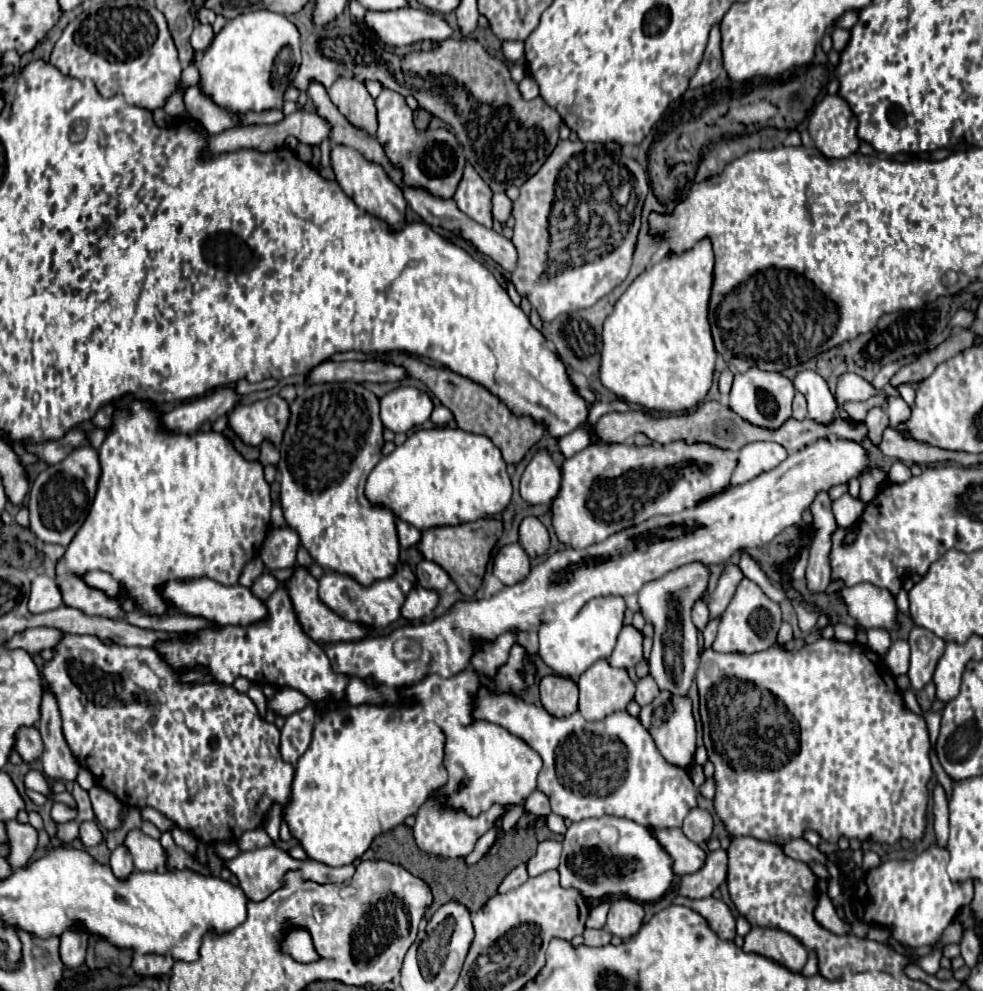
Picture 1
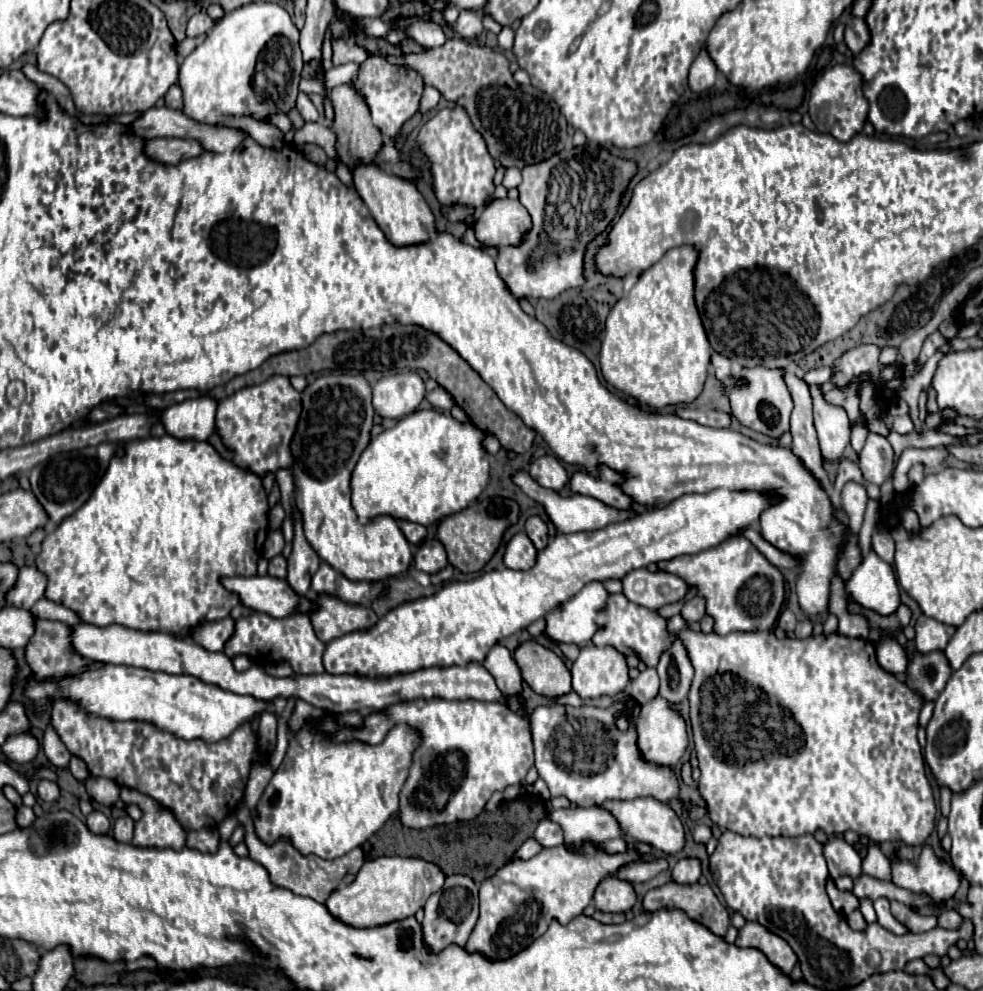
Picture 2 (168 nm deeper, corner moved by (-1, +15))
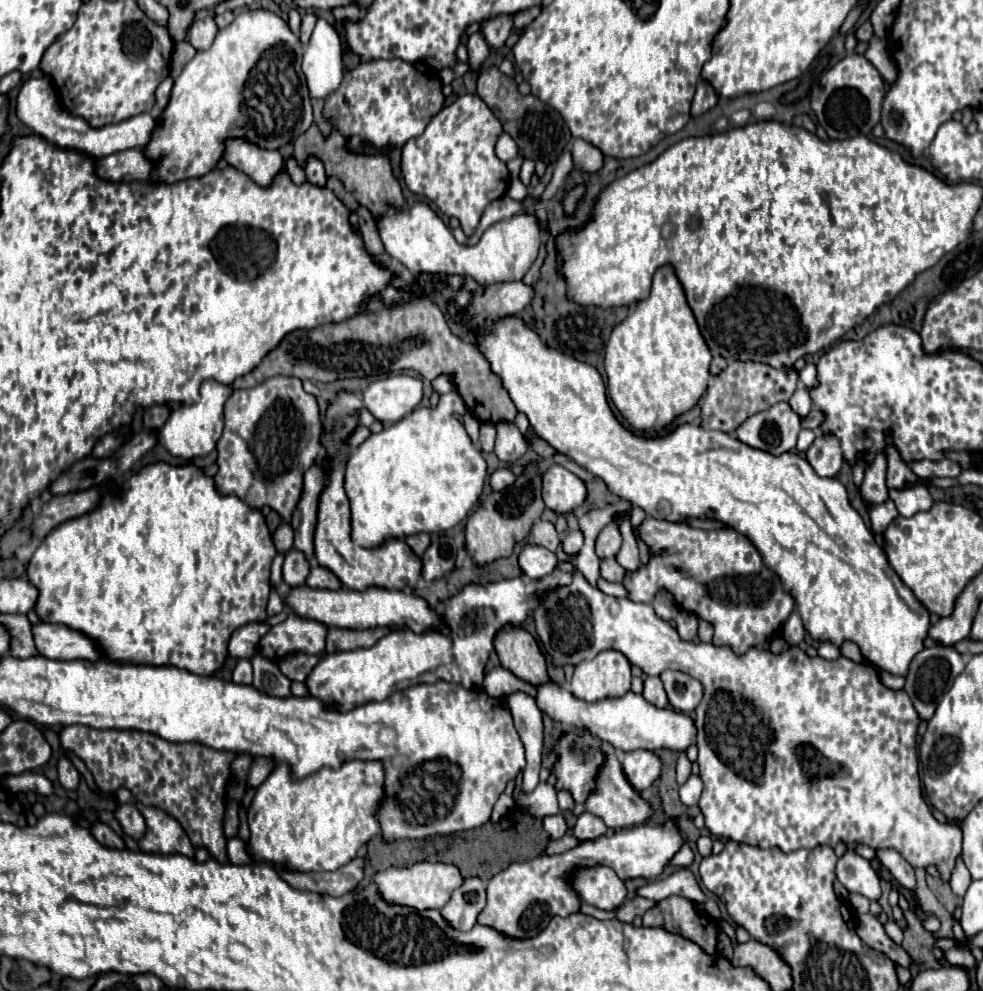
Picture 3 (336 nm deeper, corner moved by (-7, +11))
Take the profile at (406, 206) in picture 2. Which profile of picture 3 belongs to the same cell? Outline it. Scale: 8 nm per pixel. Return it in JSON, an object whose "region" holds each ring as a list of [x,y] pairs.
{"region":[[[414,204],[412,208],[394,210],[388,208],[378,222],[378,232],[386,252],[402,262],[412,274],[446,274],[474,280],[478,286],[490,286],[496,282],[522,280],[528,268],[538,258],[540,230],[536,218],[530,214],[514,214],[510,220],[492,224],[474,246],[460,246],[448,226],[428,204]]]}

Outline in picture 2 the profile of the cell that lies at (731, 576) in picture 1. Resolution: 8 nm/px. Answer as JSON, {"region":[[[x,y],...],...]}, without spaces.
{"region":[[[692,596],[690,600],[686,600],[684,602],[684,608],[682,608],[682,616],[684,616],[684,620],[688,622],[688,624],[692,624],[692,622],[698,622],[706,612],[706,598],[704,596]]]}

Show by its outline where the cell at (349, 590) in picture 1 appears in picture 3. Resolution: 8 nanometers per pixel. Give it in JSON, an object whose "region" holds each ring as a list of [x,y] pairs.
{"region":[[[312,564],[312,570],[310,570],[308,580],[306,580],[306,586],[310,586],[310,588],[326,588],[326,590],[338,590],[342,584],[340,584],[340,580],[328,568]]]}

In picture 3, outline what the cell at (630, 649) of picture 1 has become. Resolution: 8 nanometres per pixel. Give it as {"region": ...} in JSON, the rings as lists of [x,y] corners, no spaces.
{"region":[[[578,570],[568,588],[556,588],[556,592],[548,592],[540,600],[540,608],[532,612],[532,620],[542,652],[558,668],[566,664],[576,666],[612,648],[622,652],[630,664],[642,668],[648,676],[658,676],[672,668],[700,680],[704,698],[696,708],[694,722],[698,728],[696,746],[704,790],[698,806],[712,836],[756,848],[780,848],[782,852],[822,844],[834,848],[838,842],[866,844],[874,850],[892,848],[914,868],[936,866],[940,878],[950,882],[956,858],[960,858],[960,826],[938,822],[932,816],[918,778],[918,712],[904,690],[894,692],[880,684],[874,666],[856,664],[844,656],[838,660],[810,658],[798,646],[778,656],[758,648],[750,648],[738,656],[728,646],[684,642],[676,628],[654,614],[650,604],[608,596],[588,584]]]}

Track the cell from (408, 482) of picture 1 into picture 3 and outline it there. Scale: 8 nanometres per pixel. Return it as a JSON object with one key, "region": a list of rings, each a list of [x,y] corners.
{"region":[[[455,389],[441,395],[436,408],[416,408],[402,420],[386,426],[378,434],[370,434],[348,458],[344,472],[344,490],[350,500],[350,536],[362,548],[378,548],[388,538],[406,538],[420,532],[444,532],[462,522],[478,502],[484,480],[486,462],[482,452],[474,448],[462,422],[454,415],[464,415],[467,406]]]}

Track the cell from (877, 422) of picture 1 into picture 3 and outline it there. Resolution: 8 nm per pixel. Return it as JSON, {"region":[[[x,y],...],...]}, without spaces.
{"region":[[[878,454],[876,460],[866,470],[864,482],[860,486],[860,496],[864,504],[876,506],[888,500],[888,488],[886,488],[886,456]]]}

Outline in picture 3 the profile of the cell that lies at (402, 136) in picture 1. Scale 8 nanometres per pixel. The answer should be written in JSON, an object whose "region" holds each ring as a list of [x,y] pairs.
{"region":[[[400,58],[372,60],[344,74],[340,88],[326,98],[322,114],[346,140],[358,136],[374,148],[400,148],[420,136],[430,118],[440,112],[444,106],[442,89],[440,74],[426,64],[410,64]]]}

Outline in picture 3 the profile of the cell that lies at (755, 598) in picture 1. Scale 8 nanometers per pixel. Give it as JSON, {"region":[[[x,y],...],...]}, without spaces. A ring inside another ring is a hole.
{"region":[[[644,518],[644,522],[634,528],[634,536],[644,540],[650,558],[636,572],[624,574],[622,586],[628,598],[634,602],[650,602],[654,592],[662,588],[672,592],[682,610],[712,624],[712,642],[716,646],[728,646],[732,652],[744,654],[748,648],[778,636],[794,608],[794,598],[782,590],[780,578],[766,568],[758,550],[746,536],[730,528],[700,530],[684,522]],[[652,548],[660,548],[664,556],[652,556]]]}

